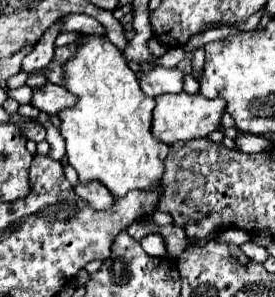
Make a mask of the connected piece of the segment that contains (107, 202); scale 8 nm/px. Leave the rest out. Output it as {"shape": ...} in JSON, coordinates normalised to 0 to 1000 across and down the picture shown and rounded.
{"shape":[[[284,616],[269,630],[269,643],[284,650],[284,663],[298,677],[313,677],[335,704],[407,704],[415,690],[415,663],[400,657],[400,643],[371,623],[371,616],[327,616],[327,623],[298,623]]]}

